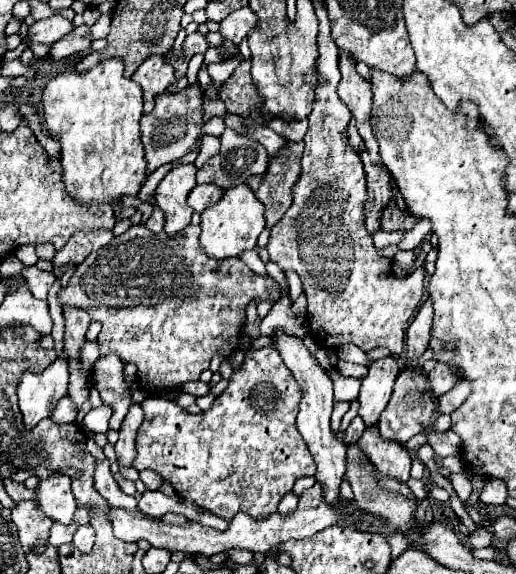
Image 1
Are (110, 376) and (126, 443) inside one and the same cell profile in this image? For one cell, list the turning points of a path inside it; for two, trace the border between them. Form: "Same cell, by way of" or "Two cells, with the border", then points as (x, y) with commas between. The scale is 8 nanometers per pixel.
Two cells, with the border (118, 431), (122, 427), (122, 424), (124, 423), (124, 418), (127, 418), (130, 406), (133, 403)

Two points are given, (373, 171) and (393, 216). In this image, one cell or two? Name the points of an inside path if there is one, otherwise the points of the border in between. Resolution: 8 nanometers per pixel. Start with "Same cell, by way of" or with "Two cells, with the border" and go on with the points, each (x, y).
Two cells, with the border (380, 231), (381, 213), (383, 209), (389, 203), (391, 203), (393, 199)

